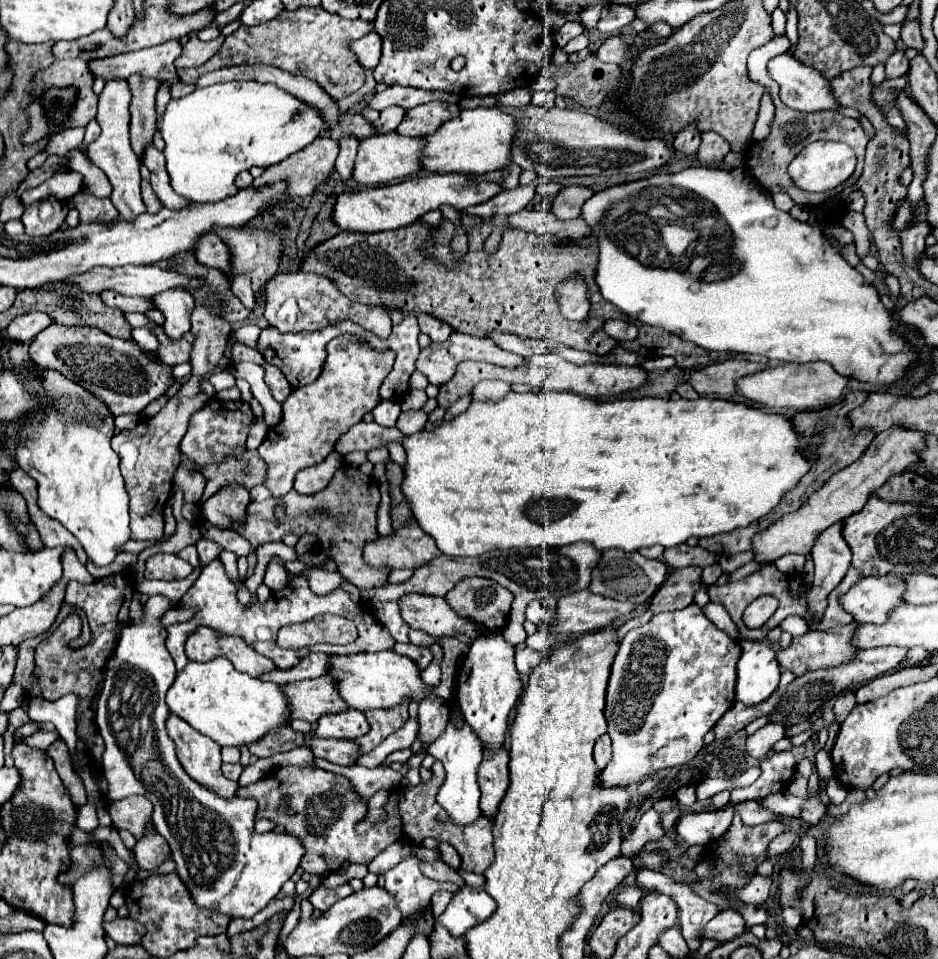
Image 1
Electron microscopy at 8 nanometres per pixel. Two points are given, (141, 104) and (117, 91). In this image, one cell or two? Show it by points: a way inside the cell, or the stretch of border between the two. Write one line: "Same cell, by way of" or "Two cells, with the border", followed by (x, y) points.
Two cells, with the border (127, 81), (128, 89), (131, 89), (132, 94), (131, 105), (128, 107), (128, 113), (130, 113), (130, 123), (128, 123), (128, 135), (130, 142)

